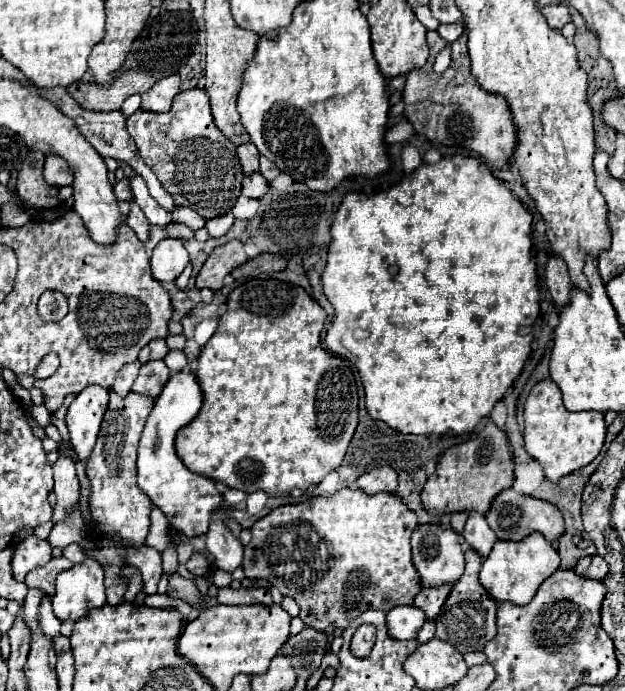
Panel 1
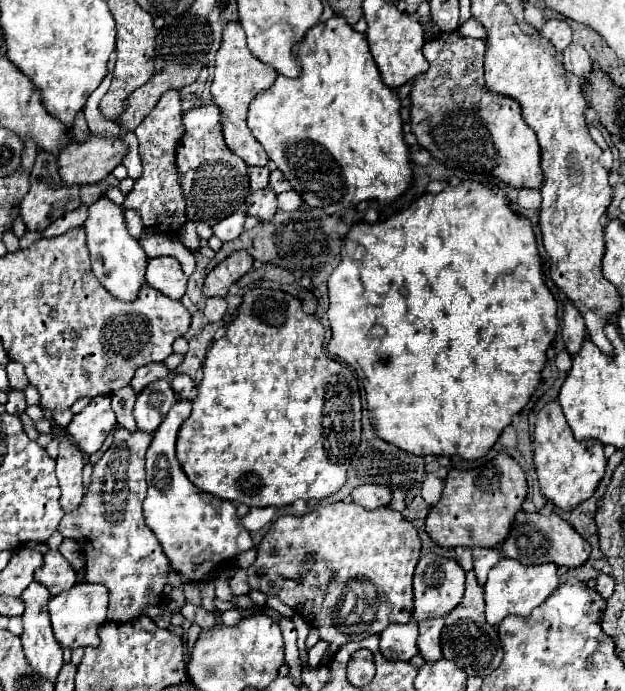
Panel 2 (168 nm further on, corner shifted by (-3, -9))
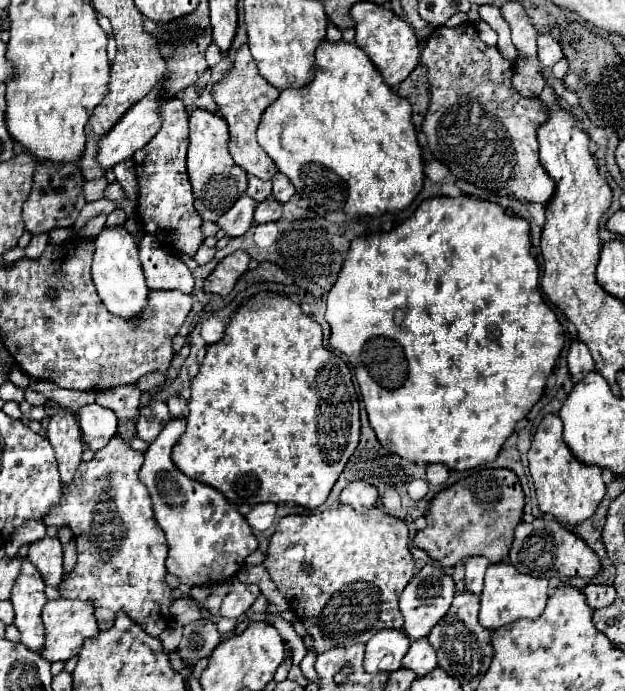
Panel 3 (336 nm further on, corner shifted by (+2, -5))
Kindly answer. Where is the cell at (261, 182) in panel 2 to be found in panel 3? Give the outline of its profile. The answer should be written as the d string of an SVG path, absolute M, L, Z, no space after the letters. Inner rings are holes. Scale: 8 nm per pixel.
M250 176L250 178L248 178L248 190L246 190L246 194L248 194L250 198L254 198L256 202L264 202L264 200L268 200L270 194L272 194L272 182L264 182L264 180L260 180L260 178Z

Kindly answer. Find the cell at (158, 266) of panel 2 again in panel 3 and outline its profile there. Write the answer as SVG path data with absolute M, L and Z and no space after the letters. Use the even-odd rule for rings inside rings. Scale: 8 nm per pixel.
M146 234L142 238L140 260L150 290L180 290L184 294L192 292L194 278L190 268L180 258L170 254L156 236Z

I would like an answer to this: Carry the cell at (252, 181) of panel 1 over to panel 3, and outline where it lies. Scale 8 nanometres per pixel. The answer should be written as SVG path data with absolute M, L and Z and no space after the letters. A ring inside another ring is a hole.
M274 198L260 202L260 204L256 206L256 212L254 212L256 224L276 222L276 220L280 220L280 216L282 216L282 206L280 206L280 202L276 202Z

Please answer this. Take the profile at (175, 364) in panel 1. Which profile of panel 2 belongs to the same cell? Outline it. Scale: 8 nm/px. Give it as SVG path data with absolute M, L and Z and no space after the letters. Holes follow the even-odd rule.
M175 374L173 382L171 382L171 388L175 392L175 396L181 400L181 398L187 398L191 400L195 396L195 382L193 378L189 378L187 374Z

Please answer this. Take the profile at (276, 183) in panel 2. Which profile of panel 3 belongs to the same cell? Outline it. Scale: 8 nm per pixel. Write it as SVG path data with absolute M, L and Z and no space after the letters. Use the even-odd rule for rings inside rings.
M276 174L274 176L274 180L272 180L272 184L274 184L274 192L272 192L272 196L278 200L278 202L288 202L292 196L294 196L294 186L290 184L290 180L284 176L284 174Z

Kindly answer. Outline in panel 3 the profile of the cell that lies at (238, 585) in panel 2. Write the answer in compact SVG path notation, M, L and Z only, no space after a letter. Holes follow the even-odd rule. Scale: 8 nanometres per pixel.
M238 580L228 582L228 596L222 602L220 614L226 618L238 618L250 610L250 606L256 602L260 596L260 588L254 584L242 584Z

